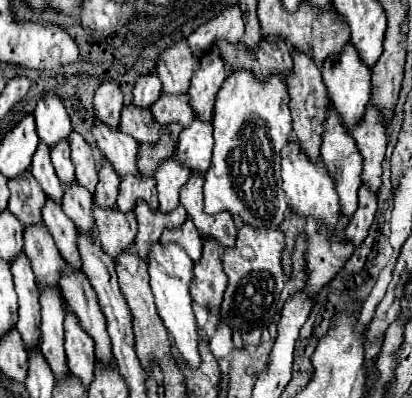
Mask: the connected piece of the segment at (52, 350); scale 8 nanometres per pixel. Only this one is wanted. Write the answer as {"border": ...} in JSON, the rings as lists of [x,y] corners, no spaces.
{"border":[[[40,290],[42,306],[42,346],[40,352],[48,360],[54,376],[68,376],[68,364],[64,356],[64,306],[56,290]]]}

